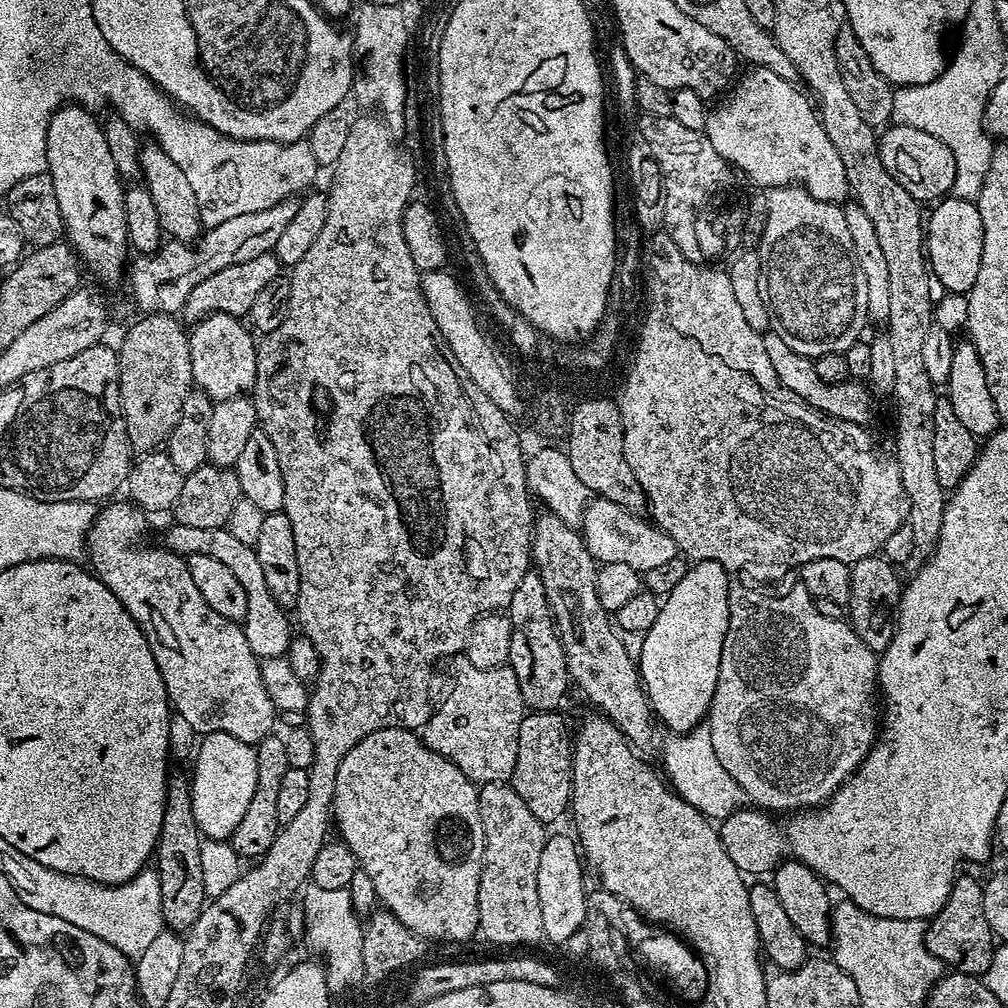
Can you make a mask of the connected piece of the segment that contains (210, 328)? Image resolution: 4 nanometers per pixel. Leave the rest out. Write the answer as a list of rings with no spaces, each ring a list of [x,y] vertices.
[[[216,312],[213,316],[191,325],[188,332],[192,383],[199,391],[205,392],[213,402],[251,393],[256,385],[258,344],[255,339],[252,341],[253,333],[246,324],[244,329],[244,324],[243,319]]]

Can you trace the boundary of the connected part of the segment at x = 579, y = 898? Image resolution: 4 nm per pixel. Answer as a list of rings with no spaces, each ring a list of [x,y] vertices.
[[[549,835],[546,846],[542,850],[542,859],[538,861],[538,902],[542,906],[544,940],[547,943],[556,944],[556,946],[564,945],[575,931],[583,929],[588,916],[588,892],[586,891],[586,887],[584,888],[585,865],[582,863],[582,852],[578,847],[577,841],[571,835],[568,836]]]

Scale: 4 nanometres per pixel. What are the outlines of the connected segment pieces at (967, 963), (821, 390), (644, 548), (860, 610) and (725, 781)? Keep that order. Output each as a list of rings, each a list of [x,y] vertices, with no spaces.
[[[957,875],[942,910],[927,921],[925,944],[949,969],[983,977],[994,951],[994,937],[982,910],[984,885],[972,876]]]
[[[769,330],[763,333],[763,337],[766,355],[770,357],[770,366],[774,366],[774,374],[778,374],[778,378],[782,382],[782,386],[786,386],[786,390],[793,392],[809,408],[816,409],[825,417],[835,418],[846,424],[864,426],[869,423],[867,420],[872,416],[873,393],[863,383],[849,378],[843,380],[841,384],[827,384],[822,378],[818,378],[815,363],[809,357],[790,350],[790,346],[786,346],[786,342],[782,342],[782,338],[778,338],[776,332]]]
[[[596,498],[587,505],[583,516],[582,535],[585,546],[600,564],[622,562],[625,566],[634,566],[634,570],[641,574],[654,566],[670,562],[670,558],[678,555],[676,543],[674,538],[670,538],[670,534],[657,528],[651,519],[643,520],[635,511],[609,500]]]
[[[877,554],[862,558],[858,563],[851,565],[850,594],[846,605],[846,619],[853,630],[870,646],[870,650],[877,654],[890,646],[890,638],[894,638],[896,629],[896,611],[900,609],[900,593],[902,579],[897,569],[883,555]]]
[[[701,722],[689,732],[669,737],[664,744],[663,771],[668,783],[684,800],[713,822],[723,822],[730,813],[745,807],[746,797],[742,786],[738,786],[738,782],[726,774],[722,762],[718,762],[718,754],[714,754],[714,742],[710,742],[707,723]]]

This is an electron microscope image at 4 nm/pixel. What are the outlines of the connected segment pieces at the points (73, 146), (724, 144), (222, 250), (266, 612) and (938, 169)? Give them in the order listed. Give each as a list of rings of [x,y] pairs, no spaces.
[[[69,102],[52,115],[50,126],[46,130],[47,173],[54,182],[54,194],[58,197],[58,210],[62,210],[64,236],[67,243],[71,244],[73,252],[79,256],[81,265],[87,271],[89,268],[100,280],[116,280],[123,272],[125,275],[126,265],[130,260],[124,210],[125,185],[115,168],[101,121],[99,119],[96,121],[91,114],[93,115],[87,107]]]
[[[755,66],[747,70],[749,72],[744,77],[741,75],[727,93],[728,101],[717,108],[713,107],[708,113],[703,133],[708,137],[710,146],[714,146],[714,150],[718,150],[718,154],[722,154],[722,158],[727,160],[733,169],[741,168],[761,189],[796,185],[822,202],[840,204],[847,201],[850,189],[846,182],[846,166],[842,166],[842,158],[838,158],[834,142],[830,142],[826,130],[820,124],[820,117],[813,101],[799,87],[796,89],[797,85],[793,81],[778,78],[774,70]]]
[[[289,198],[270,206],[270,210],[238,214],[238,218],[226,218],[221,224],[212,224],[209,232],[207,229],[199,240],[191,244],[169,239],[161,243],[158,251],[137,255],[131,261],[130,276],[132,272],[132,296],[141,308],[139,311],[144,314],[183,313],[190,290],[194,290],[202,278],[210,278],[210,274],[218,274],[218,270],[226,270],[226,266],[250,262],[250,258],[258,258],[258,254],[272,252],[286,226],[298,214],[298,208],[299,203]]]
[[[173,523],[164,540],[165,547],[187,558],[194,554],[207,554],[218,562],[225,563],[233,571],[234,578],[246,591],[246,618],[242,622],[246,640],[259,659],[283,656],[287,653],[292,630],[285,609],[280,608],[266,586],[266,576],[259,565],[255,548],[247,546],[230,534],[227,527],[196,527]]]
[[[892,124],[885,127],[878,136],[880,145],[878,154],[882,158],[882,166],[886,166],[886,174],[902,186],[918,202],[924,200],[939,201],[947,197],[954,184],[954,154],[934,134],[926,134],[926,130],[914,130],[914,126]]]

